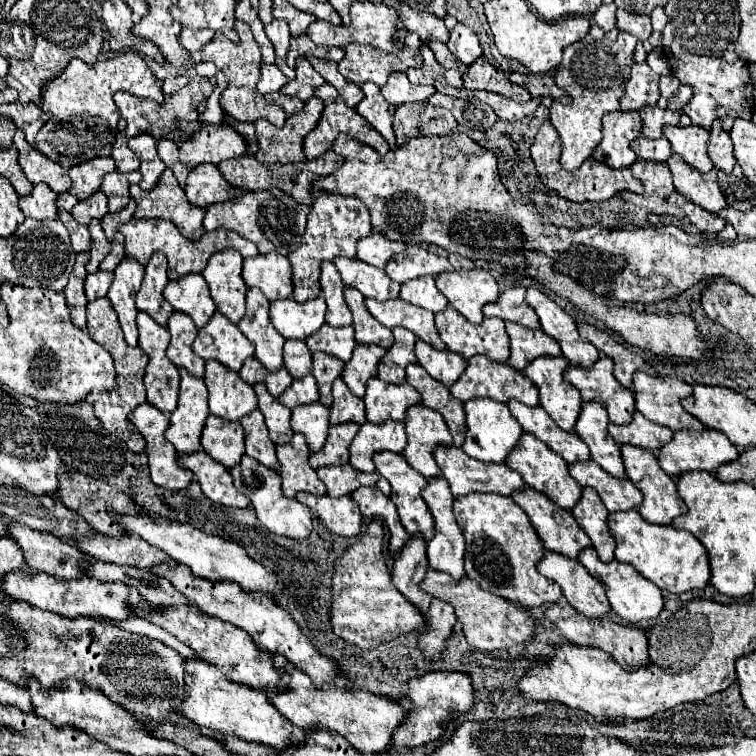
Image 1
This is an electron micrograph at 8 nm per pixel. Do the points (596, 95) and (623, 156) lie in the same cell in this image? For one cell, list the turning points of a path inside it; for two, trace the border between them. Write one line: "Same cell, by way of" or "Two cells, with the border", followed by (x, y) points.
Two cells, with the border (592, 158), (593, 152), (602, 138), (602, 117), (606, 113), (616, 112), (620, 109)

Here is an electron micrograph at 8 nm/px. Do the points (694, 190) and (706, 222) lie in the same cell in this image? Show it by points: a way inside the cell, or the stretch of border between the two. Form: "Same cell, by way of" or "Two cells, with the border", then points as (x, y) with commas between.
Two cells, with the border (674, 191), (685, 195), (685, 198), (688, 198), (694, 205), (717, 213)

